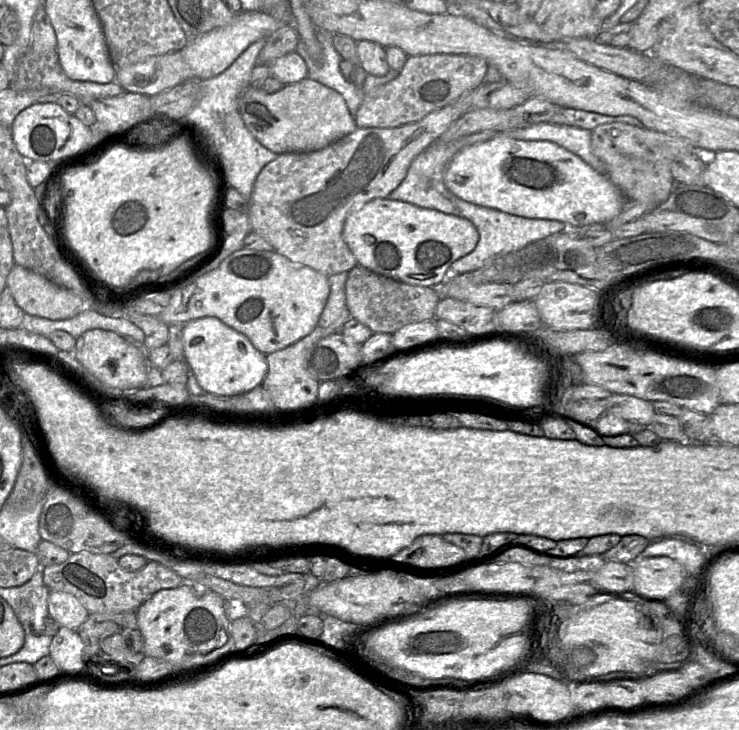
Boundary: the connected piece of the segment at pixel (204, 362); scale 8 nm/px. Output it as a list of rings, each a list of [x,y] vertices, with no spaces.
[[[215,317],[190,321],[184,328],[184,360],[199,386],[207,393],[234,396],[249,392],[262,384],[267,357],[242,333]]]

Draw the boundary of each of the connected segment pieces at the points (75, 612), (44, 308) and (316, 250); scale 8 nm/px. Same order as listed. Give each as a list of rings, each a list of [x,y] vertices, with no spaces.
[[[50,591],[48,597],[48,612],[60,627],[78,630],[87,620],[90,613],[71,594]]]
[[[15,264],[13,266],[7,279],[7,286],[10,288],[18,306],[31,316],[50,320],[64,320],[90,310],[89,304],[78,295],[20,265]]]
[[[475,89],[464,93],[457,100],[417,122],[394,128],[357,128],[323,149],[280,154],[277,159],[268,163],[256,178],[247,212],[251,231],[263,237],[273,251],[327,277],[349,272],[357,265],[357,260],[343,238],[343,227],[348,216],[367,202],[386,198],[395,190],[406,177],[412,161],[470,110],[474,92]]]

